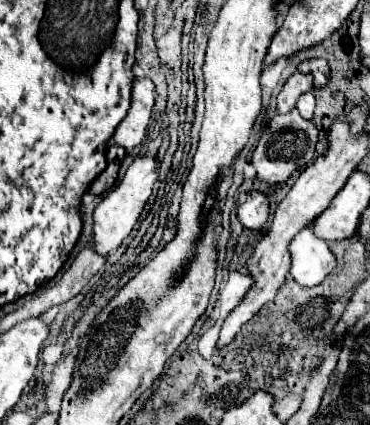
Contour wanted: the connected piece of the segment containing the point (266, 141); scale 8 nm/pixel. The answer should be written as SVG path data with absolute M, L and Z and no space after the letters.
M312 93L302 95L302 99L298 99L296 103L296 109L286 115L272 117L268 123L268 129L260 135L258 147L254 149L254 155L252 155L252 165L256 167L260 181L266 181L270 185L284 183L290 179L294 171L302 171L306 165L312 163L316 155L316 143L318 143L318 129L312 121L308 121L314 117L314 95Z

